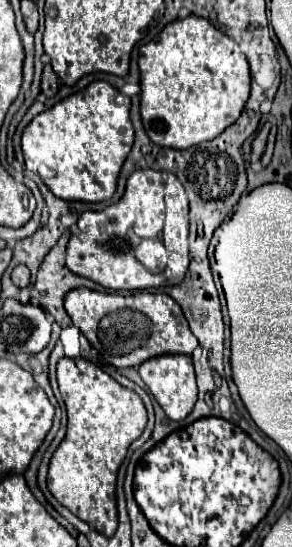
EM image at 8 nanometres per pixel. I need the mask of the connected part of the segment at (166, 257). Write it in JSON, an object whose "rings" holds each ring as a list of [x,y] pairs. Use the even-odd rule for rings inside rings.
{"rings":[[[141,169],[127,179],[125,195],[119,203],[103,211],[85,211],[77,221],[77,231],[67,245],[67,267],[79,275],[99,283],[105,289],[141,291],[149,287],[171,287],[183,281],[189,269],[189,203],[181,181],[167,171]],[[133,233],[137,243],[131,245],[127,235]]]}

